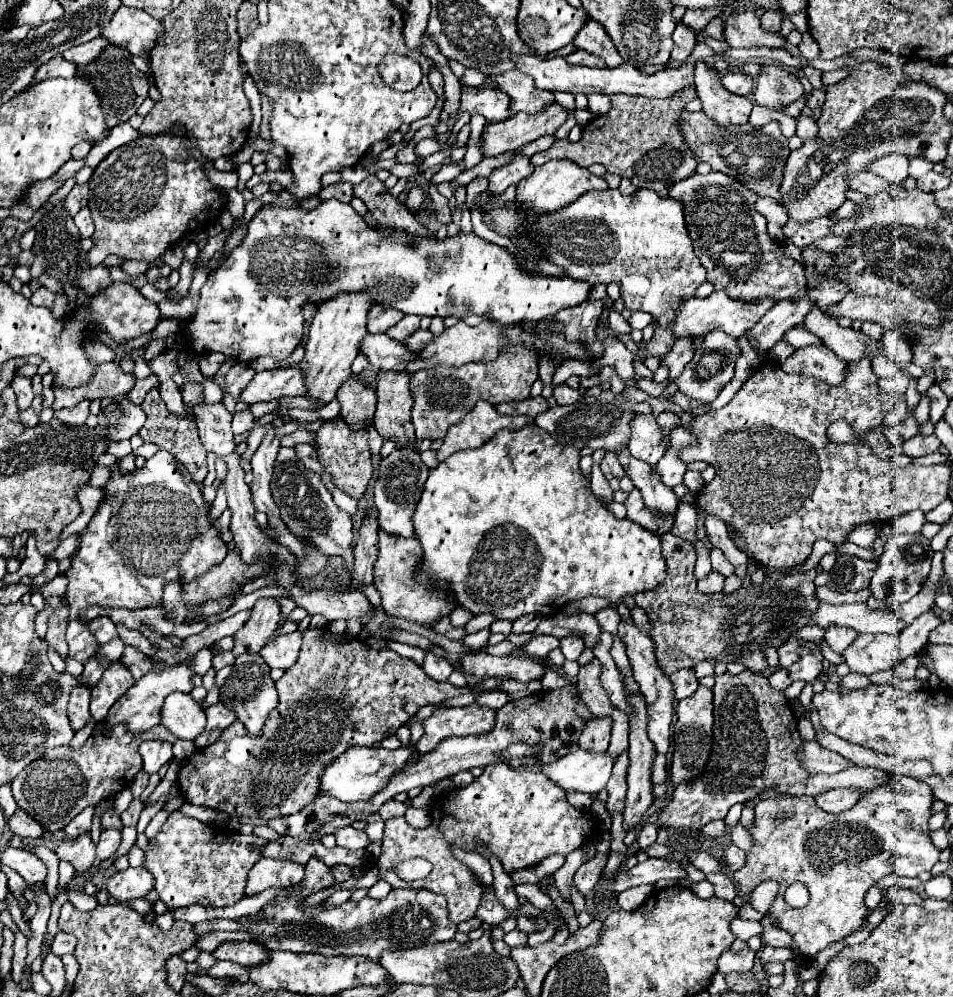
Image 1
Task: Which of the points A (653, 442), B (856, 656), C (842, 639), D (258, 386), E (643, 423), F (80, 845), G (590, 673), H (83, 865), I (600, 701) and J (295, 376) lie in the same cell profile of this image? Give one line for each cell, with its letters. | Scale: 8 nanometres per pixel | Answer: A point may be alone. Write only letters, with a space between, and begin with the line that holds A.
A E
B
C
D J
F H
G I

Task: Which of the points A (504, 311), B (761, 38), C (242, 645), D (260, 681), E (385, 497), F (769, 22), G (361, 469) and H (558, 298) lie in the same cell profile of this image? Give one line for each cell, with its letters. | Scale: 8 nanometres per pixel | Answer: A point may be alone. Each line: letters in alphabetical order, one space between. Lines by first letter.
A H
B
C
D
E
F
G

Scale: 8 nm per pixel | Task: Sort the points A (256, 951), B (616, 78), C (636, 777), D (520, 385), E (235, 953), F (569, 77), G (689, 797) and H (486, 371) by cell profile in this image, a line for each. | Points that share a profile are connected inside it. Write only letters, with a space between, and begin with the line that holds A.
A E
B F
C
D H
G

